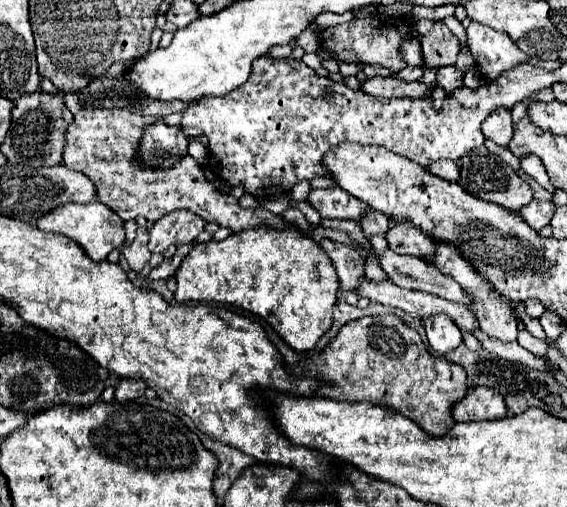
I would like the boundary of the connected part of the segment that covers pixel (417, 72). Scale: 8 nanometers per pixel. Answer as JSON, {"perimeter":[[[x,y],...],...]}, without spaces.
{"perimeter":[[[407,67],[403,71],[399,71],[395,77],[403,79],[403,81],[419,81],[425,73],[425,67]]]}

